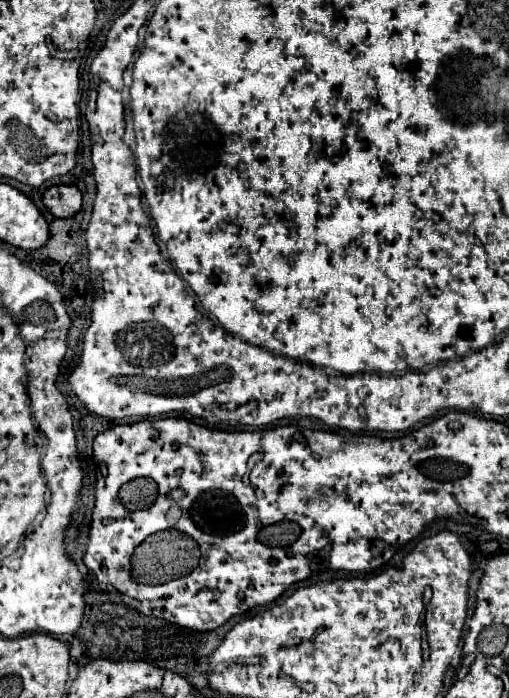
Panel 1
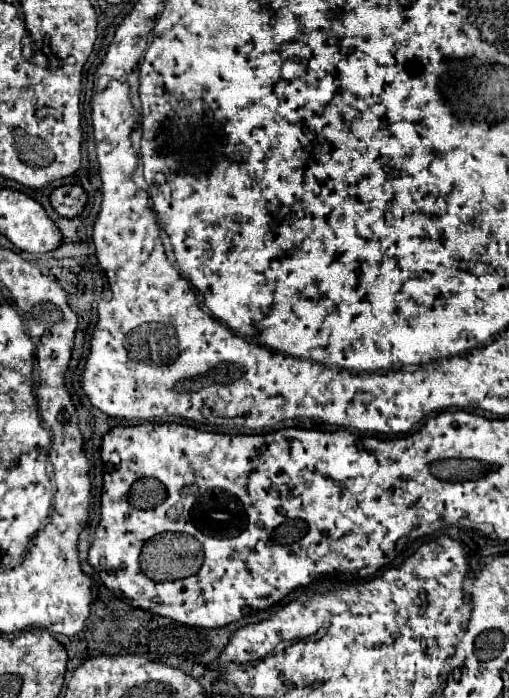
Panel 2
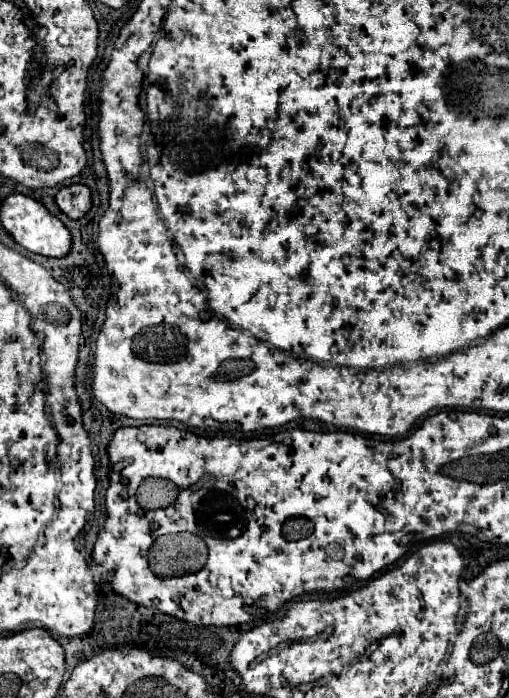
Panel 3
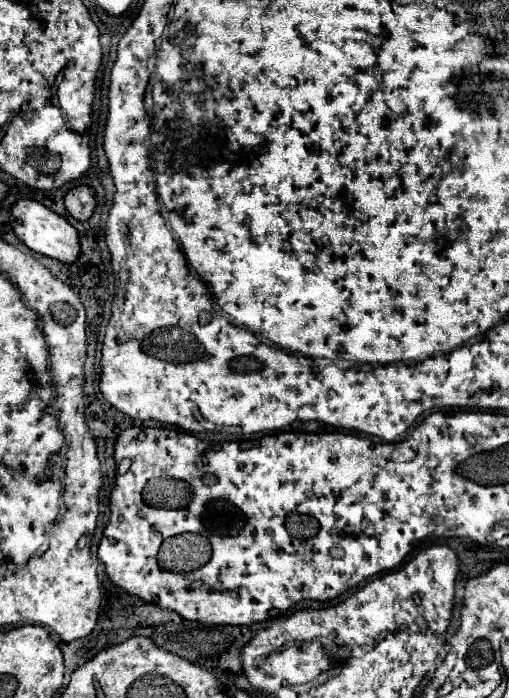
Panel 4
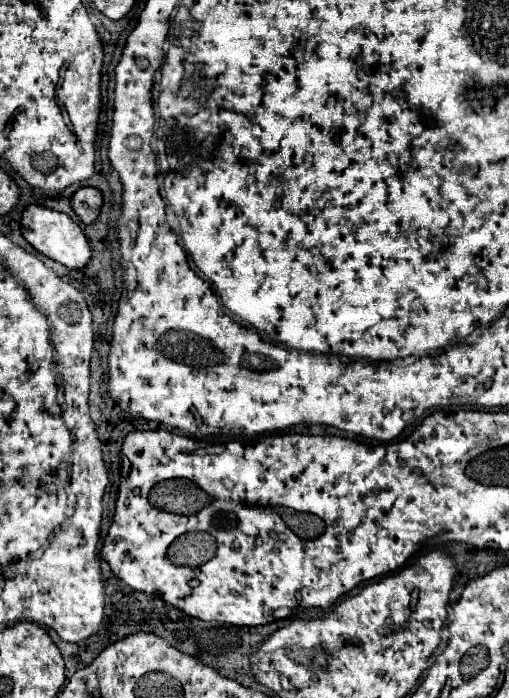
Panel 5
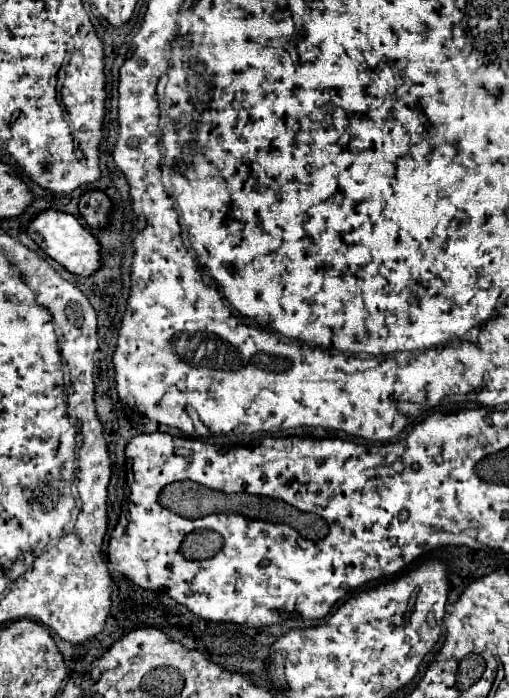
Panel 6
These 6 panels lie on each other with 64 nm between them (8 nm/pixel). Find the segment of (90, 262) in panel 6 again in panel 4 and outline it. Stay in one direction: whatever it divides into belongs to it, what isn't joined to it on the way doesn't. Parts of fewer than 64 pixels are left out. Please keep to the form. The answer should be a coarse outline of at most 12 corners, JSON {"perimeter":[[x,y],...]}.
{"perimeter":[[36,200],[12,208],[16,236],[64,264],[80,258],[80,234]]}

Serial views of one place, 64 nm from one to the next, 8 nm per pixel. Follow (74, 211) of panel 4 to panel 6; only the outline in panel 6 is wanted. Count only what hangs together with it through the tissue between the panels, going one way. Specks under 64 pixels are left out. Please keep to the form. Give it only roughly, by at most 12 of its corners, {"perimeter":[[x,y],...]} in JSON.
{"perimeter":[[100,190],[80,198],[80,214],[94,230],[110,224],[112,202]]}

